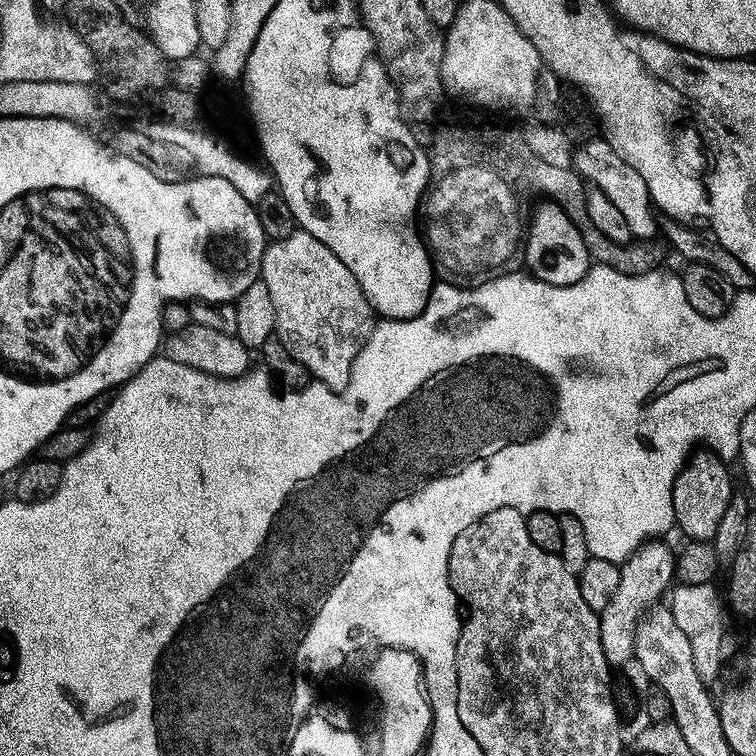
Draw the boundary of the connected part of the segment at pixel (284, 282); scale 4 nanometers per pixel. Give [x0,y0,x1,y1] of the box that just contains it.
[259,230,374,392]

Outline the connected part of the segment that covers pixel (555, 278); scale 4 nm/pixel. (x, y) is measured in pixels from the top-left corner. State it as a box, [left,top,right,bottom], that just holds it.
[522,202,590,286]

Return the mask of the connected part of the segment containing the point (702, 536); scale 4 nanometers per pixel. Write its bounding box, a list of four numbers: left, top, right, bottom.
[672,450,734,542]

